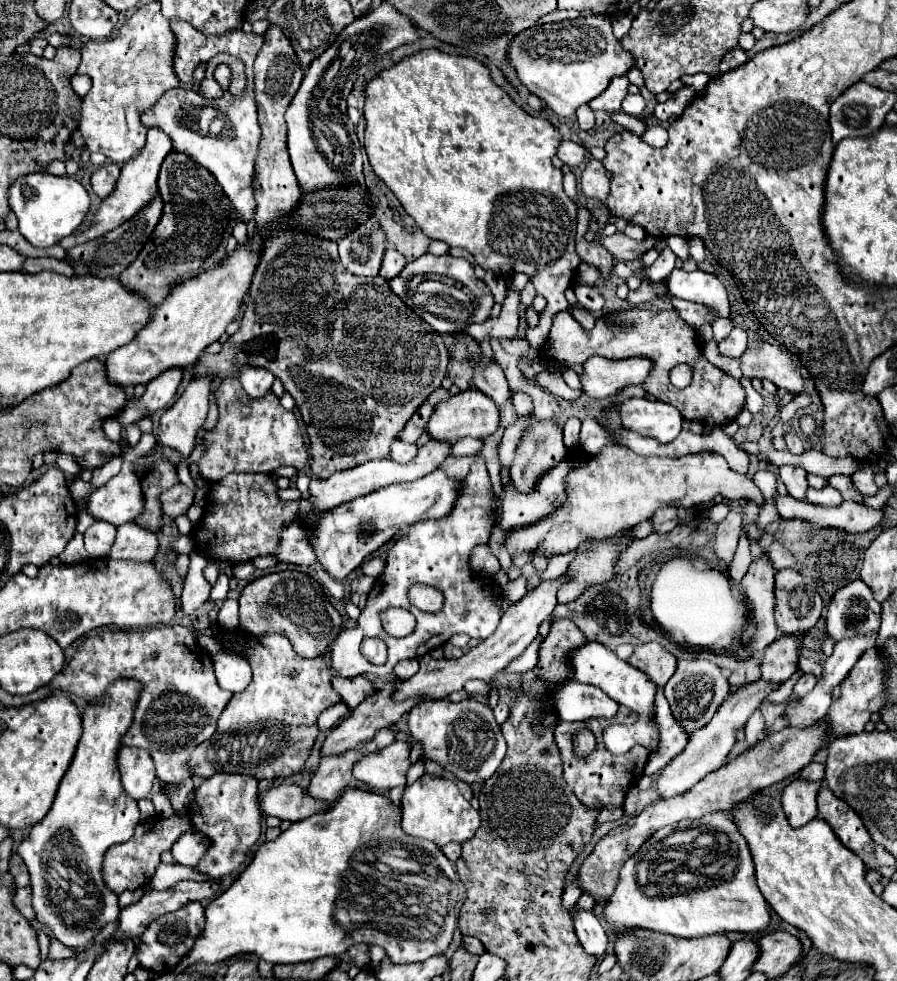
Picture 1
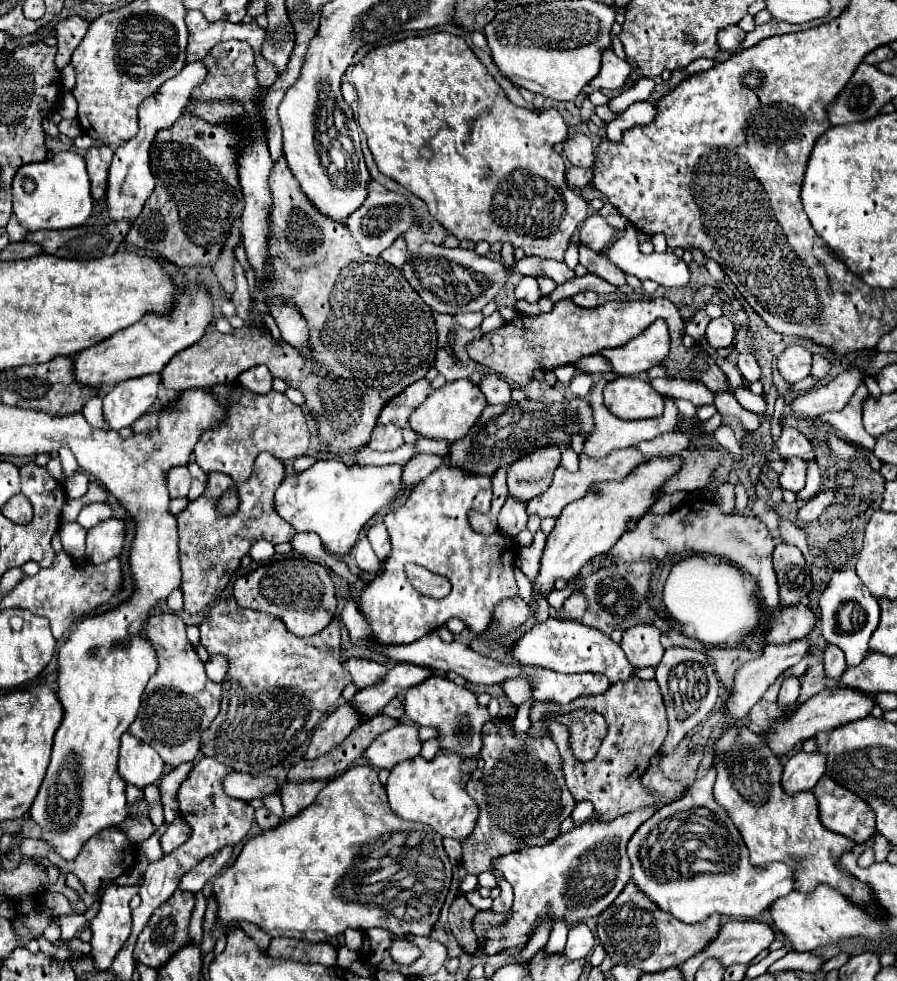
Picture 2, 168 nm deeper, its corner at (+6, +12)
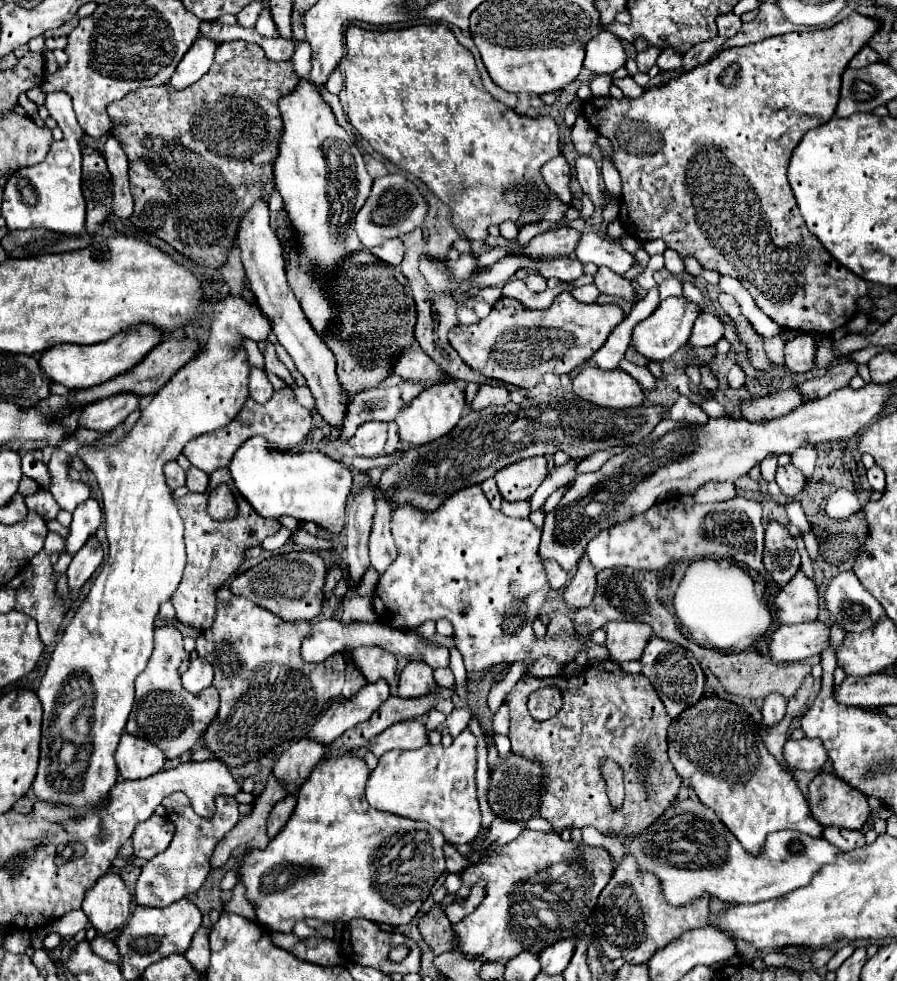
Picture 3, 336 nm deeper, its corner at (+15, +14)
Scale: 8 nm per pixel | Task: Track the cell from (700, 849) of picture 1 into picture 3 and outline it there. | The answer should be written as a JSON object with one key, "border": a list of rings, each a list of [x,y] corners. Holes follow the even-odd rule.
{"border":[[[689,798],[675,800],[669,812],[665,812],[665,816],[661,816],[645,836],[637,836],[629,848],[625,848],[625,844],[617,844],[613,836],[605,836],[603,848],[613,858],[631,854],[637,858],[641,870],[657,874],[663,884],[665,898],[673,906],[687,904],[703,892],[707,896],[717,896],[727,904],[753,904],[781,898],[795,888],[807,886],[815,872],[819,872],[821,866],[835,862],[841,852],[825,838],[813,838],[795,830],[779,830],[767,836],[759,854],[751,854],[725,828],[725,824],[717,820],[711,808]]]}

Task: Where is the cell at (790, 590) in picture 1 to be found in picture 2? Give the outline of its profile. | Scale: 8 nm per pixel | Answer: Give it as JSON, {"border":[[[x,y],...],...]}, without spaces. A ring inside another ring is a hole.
{"border":[[[778,544],[774,548],[774,570],[778,576],[782,608],[802,602],[812,592],[814,582],[810,570],[796,546]]]}

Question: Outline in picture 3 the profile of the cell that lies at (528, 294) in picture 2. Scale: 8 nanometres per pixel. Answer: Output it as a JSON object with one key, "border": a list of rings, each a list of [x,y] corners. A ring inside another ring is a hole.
{"border":[[[531,272],[531,274],[525,278],[525,282],[527,282],[527,288],[533,290],[533,292],[543,292],[543,290],[547,288],[547,280],[545,280],[541,274],[537,274],[537,272]]]}

